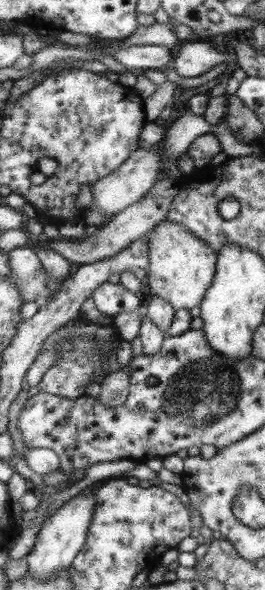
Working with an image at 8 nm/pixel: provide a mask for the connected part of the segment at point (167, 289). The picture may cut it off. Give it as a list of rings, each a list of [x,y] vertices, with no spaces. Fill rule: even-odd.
[[[161,221],[148,233],[148,245],[150,263],[147,277],[153,296],[168,300],[178,311],[200,306],[217,272],[218,252],[212,244],[195,236],[185,225],[175,221]]]

